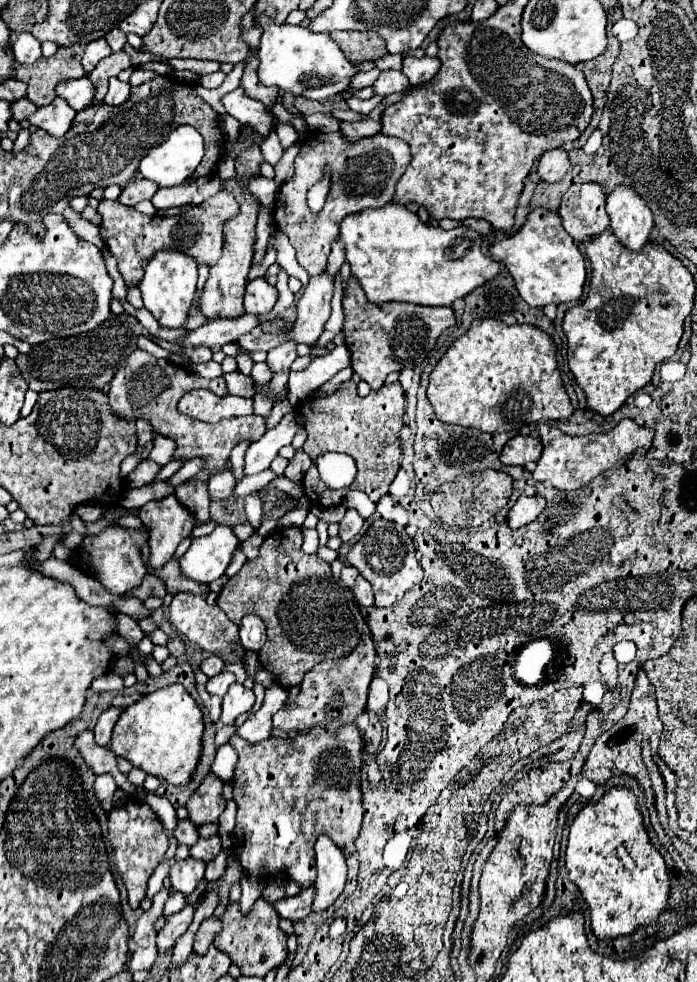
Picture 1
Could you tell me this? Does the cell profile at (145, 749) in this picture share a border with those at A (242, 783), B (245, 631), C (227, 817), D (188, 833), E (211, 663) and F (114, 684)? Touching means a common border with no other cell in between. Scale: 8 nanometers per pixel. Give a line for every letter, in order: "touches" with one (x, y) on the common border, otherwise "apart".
A: apart
B: apart
C: apart
D: apart
E: apart
F: apart

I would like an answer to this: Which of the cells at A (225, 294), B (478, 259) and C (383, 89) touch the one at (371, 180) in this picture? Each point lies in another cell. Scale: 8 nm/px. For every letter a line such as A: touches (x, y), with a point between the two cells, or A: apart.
A: touches (252, 191)
B: touches (359, 212)
C: apart

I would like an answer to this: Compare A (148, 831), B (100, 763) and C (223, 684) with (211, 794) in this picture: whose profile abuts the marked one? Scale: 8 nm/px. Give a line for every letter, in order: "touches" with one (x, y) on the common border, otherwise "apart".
A: apart
B: apart
C: apart

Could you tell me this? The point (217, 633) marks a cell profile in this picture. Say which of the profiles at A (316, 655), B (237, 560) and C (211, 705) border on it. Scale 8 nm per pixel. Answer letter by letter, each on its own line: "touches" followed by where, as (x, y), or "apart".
A: touches (226, 615)
B: apart
C: apart

